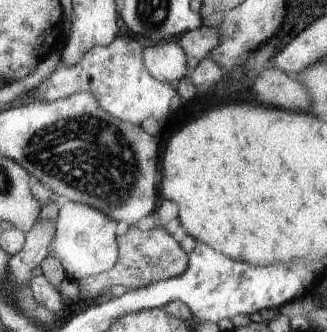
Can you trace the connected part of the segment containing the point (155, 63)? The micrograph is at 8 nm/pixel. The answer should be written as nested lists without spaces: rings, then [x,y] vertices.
[[[175,40],[145,46],[143,48],[143,64],[155,80],[167,82],[173,86],[189,74],[185,50]]]

